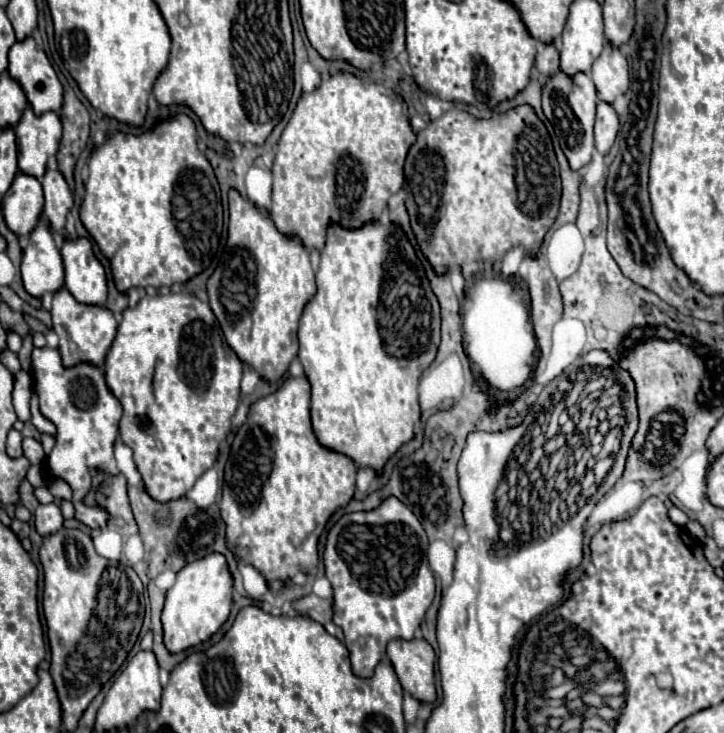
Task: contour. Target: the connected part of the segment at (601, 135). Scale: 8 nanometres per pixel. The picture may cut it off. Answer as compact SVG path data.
M599 103L599 107L597 107L597 123L595 123L595 149L601 155L609 153L609 149L615 143L617 131L619 131L619 119L617 119L615 109L611 105Z

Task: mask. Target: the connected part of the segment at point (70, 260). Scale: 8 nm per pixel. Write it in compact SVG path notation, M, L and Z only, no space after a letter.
M65 239L61 247L65 265L65 287L85 305L105 305L107 279L101 263L95 259L89 239Z

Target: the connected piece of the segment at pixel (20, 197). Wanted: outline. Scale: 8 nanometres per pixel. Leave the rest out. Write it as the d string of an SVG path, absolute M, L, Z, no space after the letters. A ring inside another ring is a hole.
M17 173L9 193L3 201L3 217L7 227L17 235L29 235L39 221L39 215L43 213L43 191L41 183L35 177L25 177L23 173Z

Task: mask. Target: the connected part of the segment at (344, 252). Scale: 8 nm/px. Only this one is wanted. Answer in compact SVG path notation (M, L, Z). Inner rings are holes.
M373 223L373 225L365 225L365 229L359 229L359 231L345 231L339 225L331 225L327 233L325 249L321 253L321 265L317 273L317 293L305 305L305 311L299 321L299 359L303 365L305 377L311 385L311 423L313 423L317 441L327 449L343 453L345 457L353 459L357 467L371 467L375 473L383 473L385 463L399 451L399 447L409 443L415 437L413 429L421 417L419 401L417 401L417 385L419 385L421 373L435 361L437 347L439 347L439 305L427 283L427 277L425 277L425 285L419 279L417 257L413 253L413 247L407 243L407 237L401 231L401 227L395 223L389 223L389 225Z

